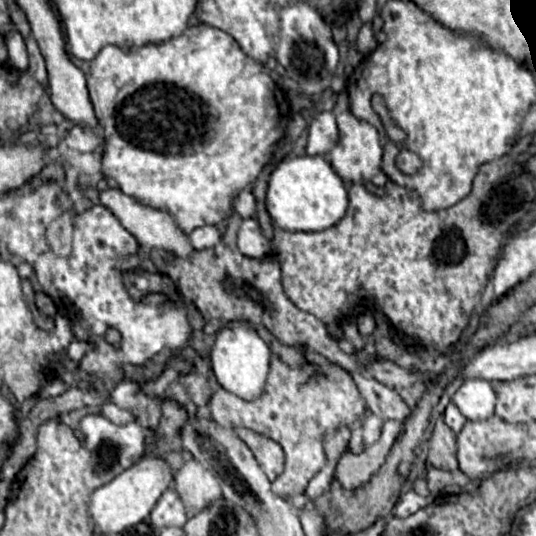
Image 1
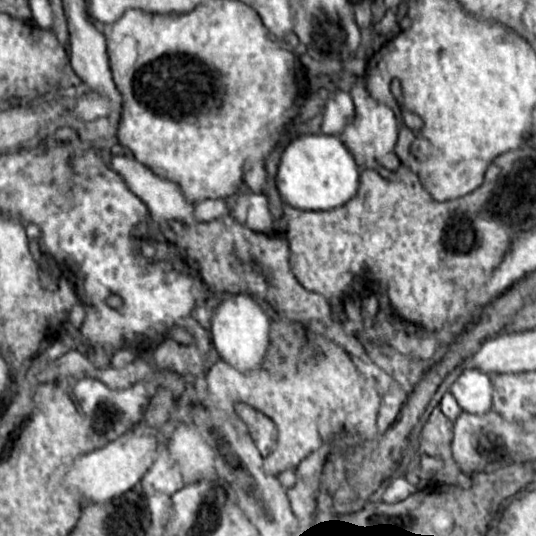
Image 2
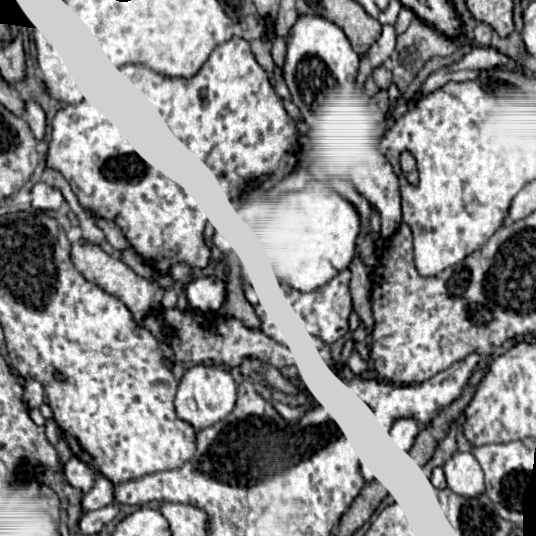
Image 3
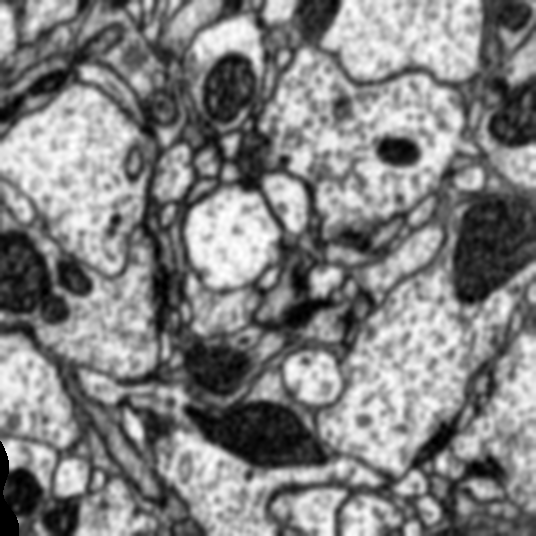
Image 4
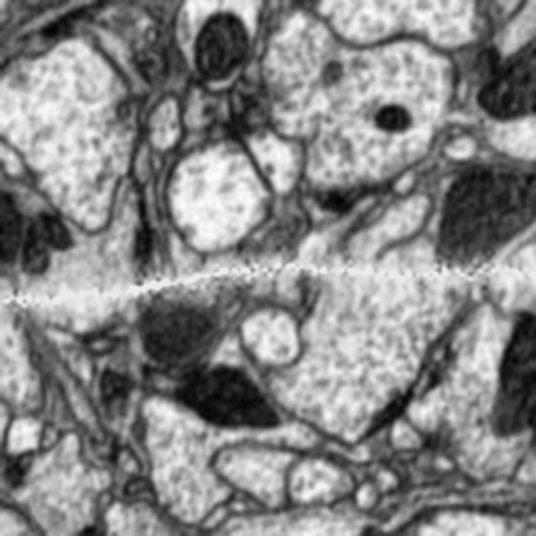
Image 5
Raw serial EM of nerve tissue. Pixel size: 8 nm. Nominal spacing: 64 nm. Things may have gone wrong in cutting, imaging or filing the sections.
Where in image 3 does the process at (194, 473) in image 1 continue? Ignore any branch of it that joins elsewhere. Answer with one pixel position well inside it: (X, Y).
(189, 525)

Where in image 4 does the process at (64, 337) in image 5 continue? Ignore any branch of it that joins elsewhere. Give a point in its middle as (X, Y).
(226, 465)

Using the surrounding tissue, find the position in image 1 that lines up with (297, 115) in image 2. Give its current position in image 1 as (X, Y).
(280, 137)

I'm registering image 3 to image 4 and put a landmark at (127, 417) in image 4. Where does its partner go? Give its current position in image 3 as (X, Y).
(410, 415)

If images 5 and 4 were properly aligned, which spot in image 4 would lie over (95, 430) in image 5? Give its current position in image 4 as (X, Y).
(141, 473)

